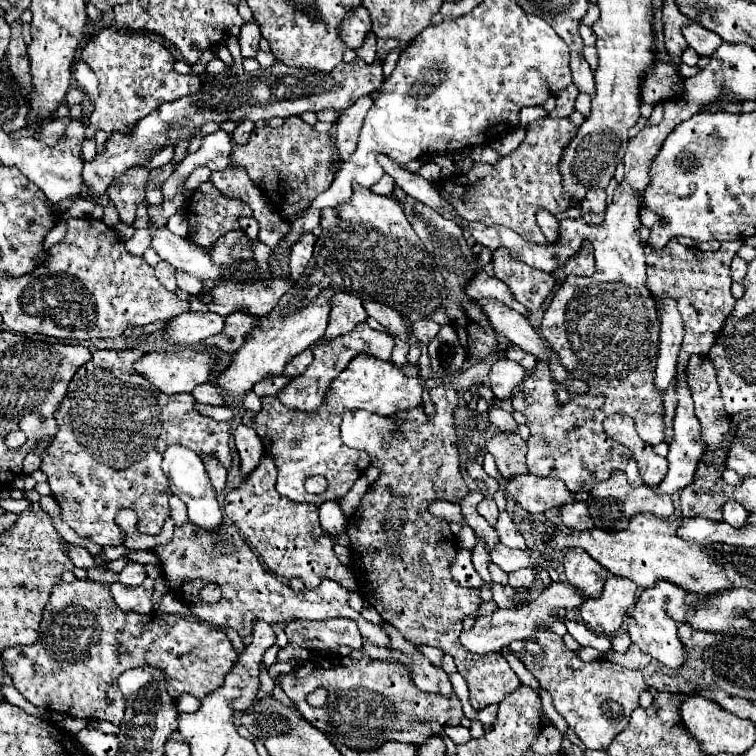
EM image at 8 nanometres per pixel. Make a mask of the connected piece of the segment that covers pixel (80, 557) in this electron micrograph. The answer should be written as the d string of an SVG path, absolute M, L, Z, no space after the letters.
M70 544L70 548L68 548L68 556L72 558L72 562L74 562L78 568L88 570L88 568L96 566L94 556L92 556L86 548L82 548L82 546L74 546L74 544Z

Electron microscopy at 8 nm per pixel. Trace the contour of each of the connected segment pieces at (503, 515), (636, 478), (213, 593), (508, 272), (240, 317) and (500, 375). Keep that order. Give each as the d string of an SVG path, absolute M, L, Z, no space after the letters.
M506 510L500 512L500 516L498 516L494 528L496 528L496 532L498 532L498 536L500 536L500 542L502 542L504 546L508 546L508 548L526 548L526 542L524 542L524 538L522 538L522 534L518 532L516 524L512 522L512 518L508 516Z
M630 458L630 462L628 462L628 466L626 466L626 476L628 476L628 482L632 484L632 486L642 486L644 482L642 482L642 478L640 478L640 472L638 472L638 464L634 462L634 458Z
M206 584L202 590L200 590L200 600L204 602L218 602L222 598L222 590L218 584Z
M498 248L494 252L492 264L494 264L494 276L502 280L510 288L514 298L520 304L524 304L530 312L540 310L556 286L552 274L530 268L524 262L514 260L510 250L506 248Z
M238 310L226 318L226 326L222 334L208 338L204 344L218 346L226 352L236 352L242 346L242 342L246 342L246 334L250 332L250 326L254 326L254 314L246 314Z
M496 360L490 368L490 388L498 400L510 400L518 384L526 378L526 370L514 360Z

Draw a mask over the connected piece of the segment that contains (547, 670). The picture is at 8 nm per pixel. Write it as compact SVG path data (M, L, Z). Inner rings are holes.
M538 630L534 638L544 648L544 654L532 656L526 652L522 656L524 666L534 674L540 686L552 694L556 710L564 716L568 726L576 730L586 748L606 750L616 734L628 726L632 710L638 708L640 692L646 690L642 672L628 670L608 660L594 660L590 664L584 664L572 650L564 646L562 638L550 630Z

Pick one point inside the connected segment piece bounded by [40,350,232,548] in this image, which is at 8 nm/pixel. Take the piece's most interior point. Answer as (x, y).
(114, 427)

